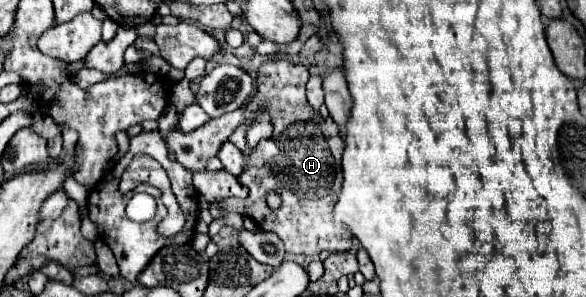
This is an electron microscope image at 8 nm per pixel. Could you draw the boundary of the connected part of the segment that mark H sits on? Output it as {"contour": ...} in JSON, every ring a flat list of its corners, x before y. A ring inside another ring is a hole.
{"contour":[[266,60,258,70,256,82,256,94,250,98,248,106,266,104,274,132,270,138,260,140,256,148,250,148,246,140,248,122,238,126,238,130,230,136,230,142,246,158,246,170,238,176,238,182,246,184,250,194,246,198,224,198,220,200,220,208,248,216,262,230,274,232,284,242,288,254,314,256,320,252,348,252,352,248,352,234,344,224,336,222,332,214,342,186,340,158,344,140,338,132,328,136,324,130,338,128,338,124,330,118,322,118,306,102,306,66,292,64,288,60],[270,190,282,198,282,206,276,210,266,204,266,194]]}

